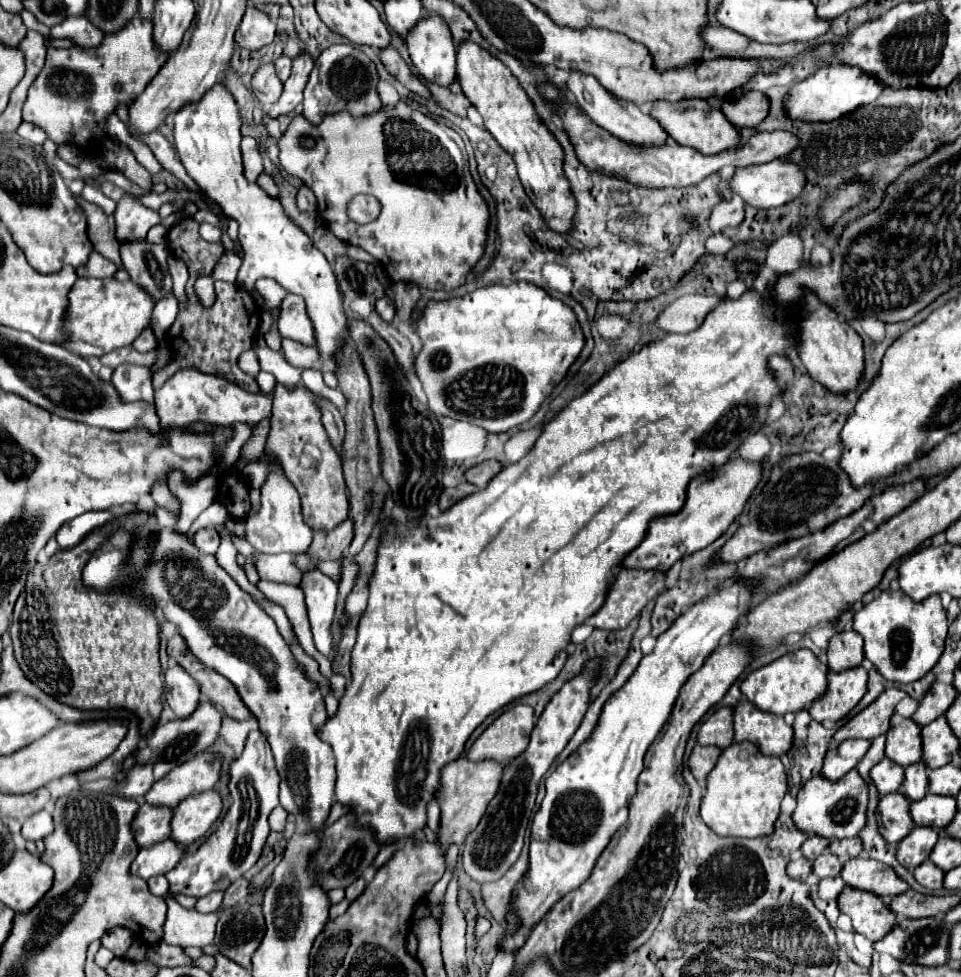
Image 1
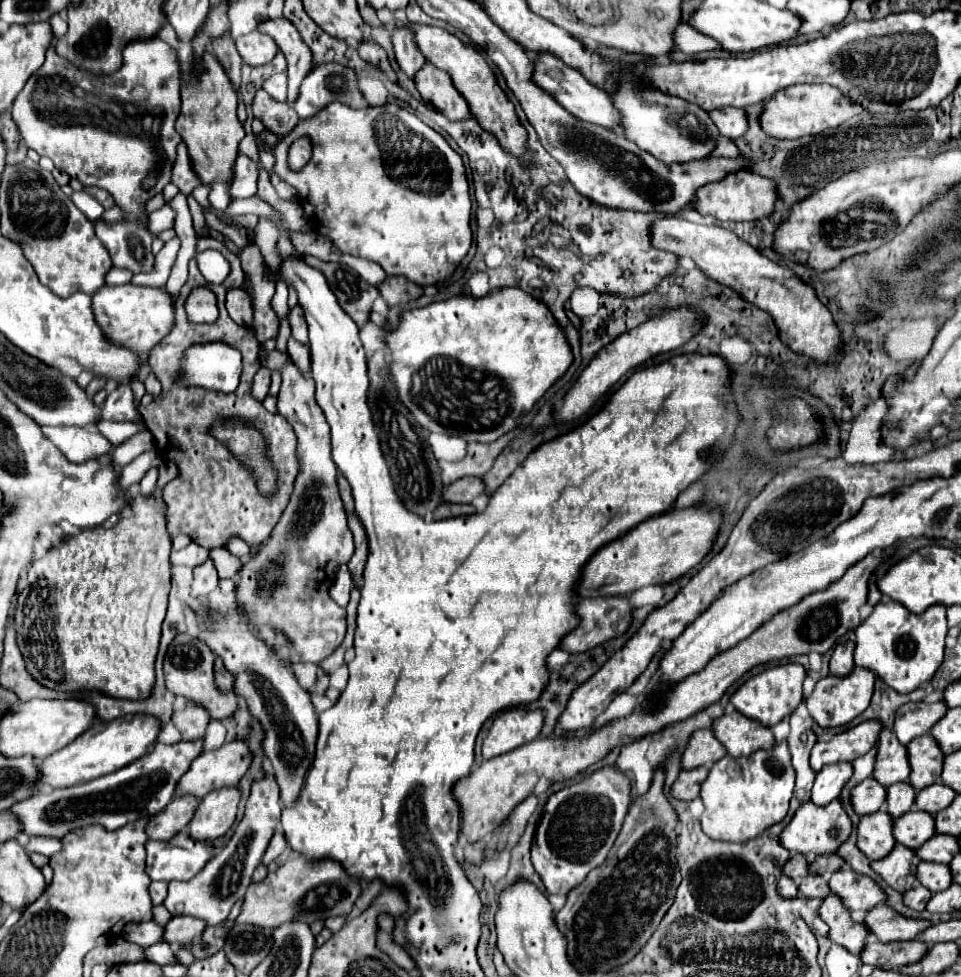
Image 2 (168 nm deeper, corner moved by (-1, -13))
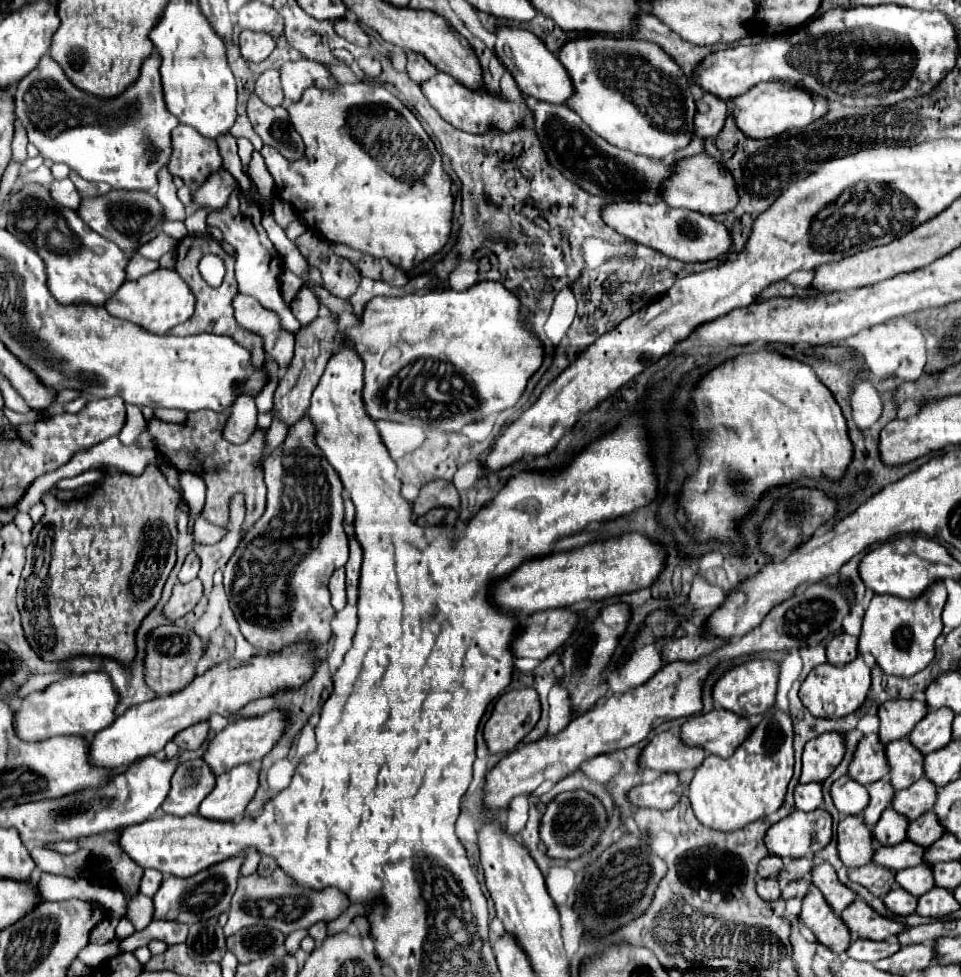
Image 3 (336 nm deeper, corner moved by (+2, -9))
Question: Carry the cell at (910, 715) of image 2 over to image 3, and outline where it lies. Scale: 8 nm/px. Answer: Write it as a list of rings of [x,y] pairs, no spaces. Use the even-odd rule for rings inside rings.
[[[890,700],[878,706],[878,738],[882,744],[888,744],[892,740],[904,738],[912,732],[916,722],[920,722],[926,716],[928,708],[926,702],[918,700]]]

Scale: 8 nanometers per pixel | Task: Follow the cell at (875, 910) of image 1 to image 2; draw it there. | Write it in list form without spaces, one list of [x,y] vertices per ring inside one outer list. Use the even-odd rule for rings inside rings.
[[[829,894],[821,908],[819,908],[819,916],[821,920],[825,920],[831,928],[829,938],[847,948],[851,954],[859,956],[861,950],[867,944],[867,936],[869,936],[869,928],[863,922],[855,922],[849,914],[849,910],[845,910],[845,904],[841,902],[841,898],[837,898],[837,894]]]

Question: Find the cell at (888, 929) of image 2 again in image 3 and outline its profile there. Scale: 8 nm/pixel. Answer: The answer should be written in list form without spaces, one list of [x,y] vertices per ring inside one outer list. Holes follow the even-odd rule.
[[[856,900],[850,904],[842,914],[842,922],[848,926],[848,930],[860,938],[870,938],[870,940],[888,940],[894,938],[904,926],[900,922],[894,922],[890,918],[884,918],[876,914],[866,902]]]

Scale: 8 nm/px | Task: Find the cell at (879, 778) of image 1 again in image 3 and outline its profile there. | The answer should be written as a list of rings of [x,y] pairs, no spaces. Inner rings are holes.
[[[848,776],[838,778],[830,786],[830,796],[832,796],[836,810],[844,816],[846,814],[862,814],[862,810],[866,808],[866,802],[868,802],[866,788]]]

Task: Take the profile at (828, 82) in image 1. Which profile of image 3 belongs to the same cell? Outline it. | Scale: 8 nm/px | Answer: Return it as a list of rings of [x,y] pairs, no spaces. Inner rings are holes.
[[[760,82],[758,86],[752,86],[746,94],[730,98],[730,102],[736,126],[750,138],[770,138],[782,134],[788,128],[802,128],[828,112],[828,104],[822,96],[782,82]]]

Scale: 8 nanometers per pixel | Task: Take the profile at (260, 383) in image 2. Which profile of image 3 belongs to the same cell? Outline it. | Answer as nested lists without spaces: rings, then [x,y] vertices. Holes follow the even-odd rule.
[[[238,398],[236,404],[232,406],[232,412],[228,416],[226,422],[226,430],[224,430],[224,438],[228,442],[246,442],[246,438],[250,436],[250,432],[256,430],[256,404],[254,398]]]

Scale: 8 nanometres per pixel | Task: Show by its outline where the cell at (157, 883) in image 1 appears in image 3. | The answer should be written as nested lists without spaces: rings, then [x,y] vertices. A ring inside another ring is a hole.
[[[144,870],[144,876],[140,880],[140,892],[146,894],[146,896],[154,896],[158,886],[162,884],[162,874],[158,874],[158,870]]]

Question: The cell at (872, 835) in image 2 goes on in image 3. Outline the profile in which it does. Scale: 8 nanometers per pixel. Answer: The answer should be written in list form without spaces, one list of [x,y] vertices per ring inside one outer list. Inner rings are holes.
[[[846,816],[844,820],[840,820],[836,840],[838,840],[838,856],[842,858],[842,864],[848,870],[864,866],[872,860],[874,844],[870,828],[862,822],[860,816]]]

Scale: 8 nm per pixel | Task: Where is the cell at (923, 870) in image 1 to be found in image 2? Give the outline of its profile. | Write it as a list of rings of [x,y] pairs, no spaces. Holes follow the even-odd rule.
[[[917,884],[911,890],[907,890],[903,896],[905,896],[905,904],[911,906],[913,910],[925,910],[925,906],[927,906],[927,902],[931,898],[931,892],[925,890],[925,886]]]

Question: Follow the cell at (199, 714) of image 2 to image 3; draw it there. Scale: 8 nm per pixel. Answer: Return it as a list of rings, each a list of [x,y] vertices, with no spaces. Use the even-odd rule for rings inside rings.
[[[198,722],[198,724],[190,726],[188,730],[178,732],[176,738],[174,738],[174,742],[178,744],[180,750],[198,750],[206,742],[208,730],[210,730],[208,722]]]

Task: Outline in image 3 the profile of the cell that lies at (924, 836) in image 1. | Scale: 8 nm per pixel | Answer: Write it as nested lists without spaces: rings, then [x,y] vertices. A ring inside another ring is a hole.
[[[872,862],[860,868],[854,868],[848,872],[850,882],[856,882],[860,886],[866,886],[874,896],[886,896],[892,888],[896,888],[894,882],[894,872],[882,868],[882,866],[874,866]]]

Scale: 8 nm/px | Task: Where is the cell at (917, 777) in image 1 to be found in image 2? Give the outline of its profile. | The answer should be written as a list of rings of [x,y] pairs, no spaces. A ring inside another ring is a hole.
[[[897,782],[887,788],[887,812],[893,818],[899,818],[901,814],[907,814],[913,808],[913,798],[917,798],[917,792],[907,782]]]

